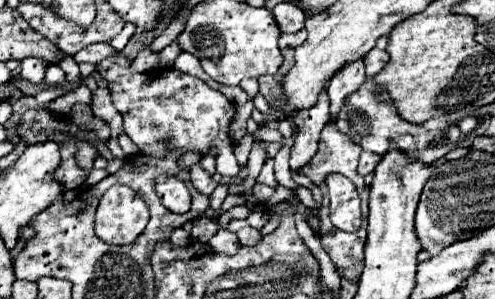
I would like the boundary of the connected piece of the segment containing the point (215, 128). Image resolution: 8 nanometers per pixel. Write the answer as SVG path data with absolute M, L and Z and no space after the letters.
M113 53L107 59L103 59L97 65L97 71L103 79L109 81L113 105L123 115L123 127L125 127L127 135L133 139L133 143L139 147L141 153L163 157L163 155L167 155L167 145L173 145L181 153L187 153L187 151L209 153L211 145L215 145L219 151L217 173L229 175L229 177L239 173L239 163L233 155L233 143L229 139L229 123L235 115L235 105L221 91L211 89L199 77L191 77L191 75L181 73L177 69L157 69L153 73L139 73L139 71L131 69L131 59L123 53Z

